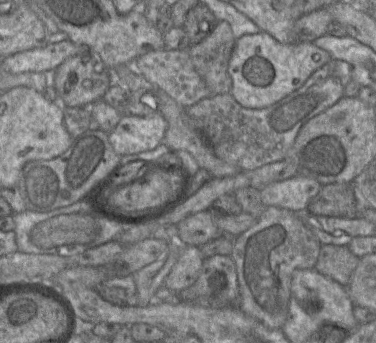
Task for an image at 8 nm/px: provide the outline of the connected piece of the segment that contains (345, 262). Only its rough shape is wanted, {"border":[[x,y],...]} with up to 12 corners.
{"border":[[321,245],[314,269],[346,287],[358,263],[348,246]]}

